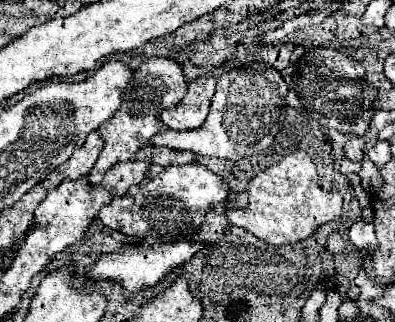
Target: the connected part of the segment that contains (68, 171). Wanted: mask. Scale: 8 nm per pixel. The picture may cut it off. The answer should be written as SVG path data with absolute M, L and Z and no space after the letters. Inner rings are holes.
M98 129L90 131L90 135L86 137L84 145L80 149L76 149L66 163L60 165L46 180L40 183L41 191L48 192L49 189L53 189L58 183L62 183L64 180L78 179L82 175L88 175L90 169L94 167L98 155L100 155L102 147L104 147L102 141L104 139L100 139Z

